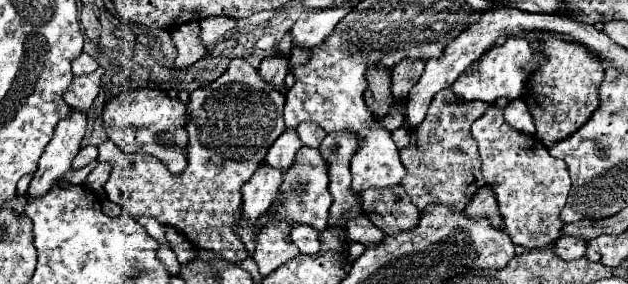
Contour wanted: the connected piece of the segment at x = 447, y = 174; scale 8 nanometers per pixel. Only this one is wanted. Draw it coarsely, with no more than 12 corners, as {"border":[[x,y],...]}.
{"border":[[432,99],[400,151],[418,209],[464,209],[486,184],[470,125],[490,105]]}

